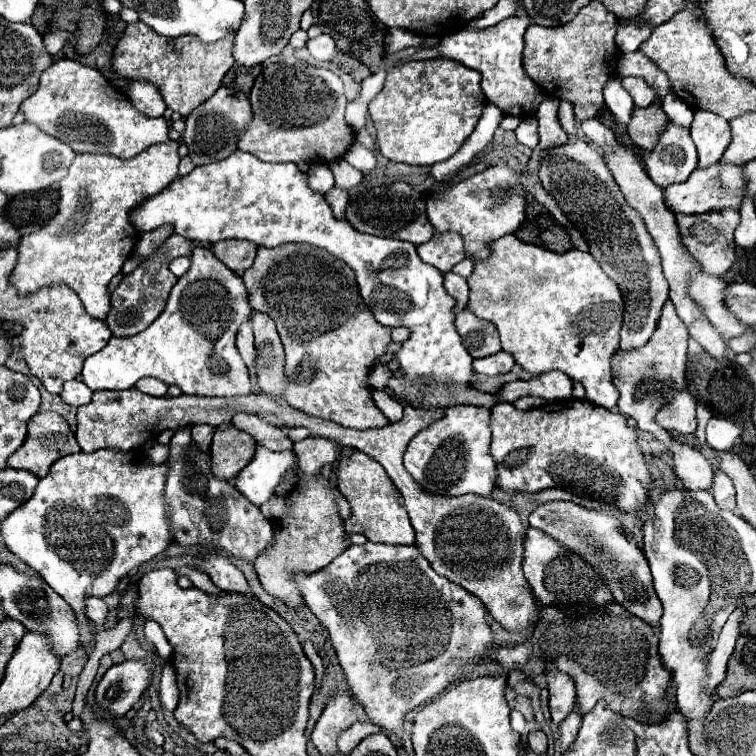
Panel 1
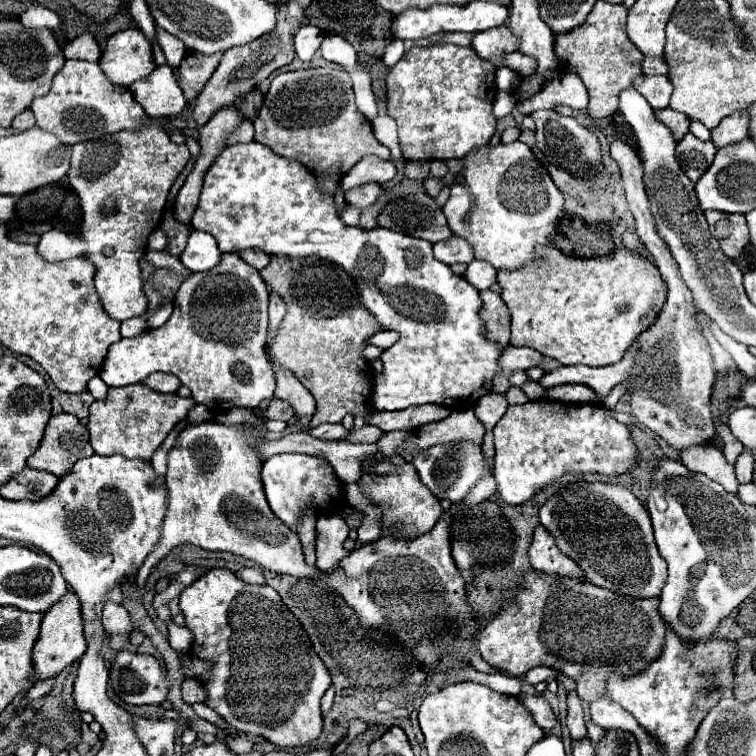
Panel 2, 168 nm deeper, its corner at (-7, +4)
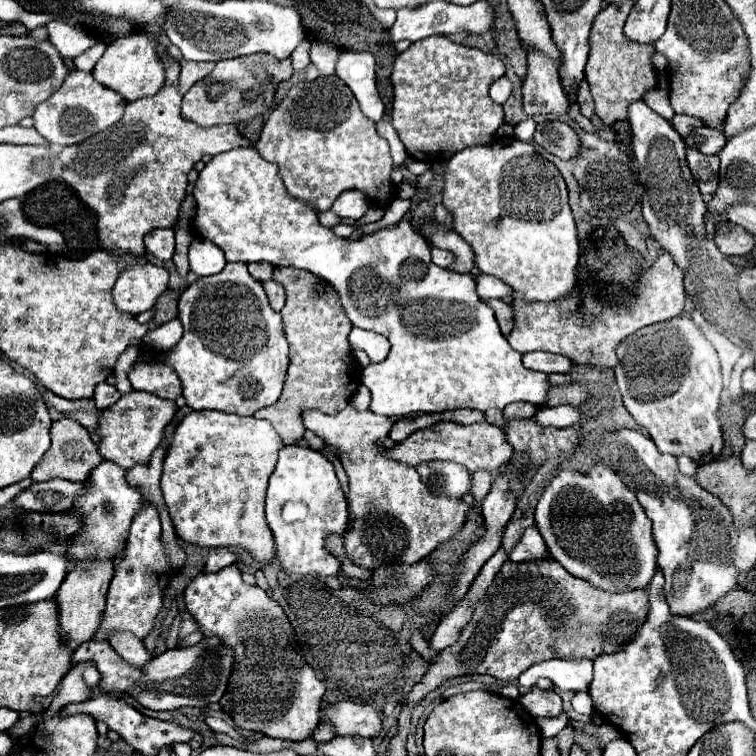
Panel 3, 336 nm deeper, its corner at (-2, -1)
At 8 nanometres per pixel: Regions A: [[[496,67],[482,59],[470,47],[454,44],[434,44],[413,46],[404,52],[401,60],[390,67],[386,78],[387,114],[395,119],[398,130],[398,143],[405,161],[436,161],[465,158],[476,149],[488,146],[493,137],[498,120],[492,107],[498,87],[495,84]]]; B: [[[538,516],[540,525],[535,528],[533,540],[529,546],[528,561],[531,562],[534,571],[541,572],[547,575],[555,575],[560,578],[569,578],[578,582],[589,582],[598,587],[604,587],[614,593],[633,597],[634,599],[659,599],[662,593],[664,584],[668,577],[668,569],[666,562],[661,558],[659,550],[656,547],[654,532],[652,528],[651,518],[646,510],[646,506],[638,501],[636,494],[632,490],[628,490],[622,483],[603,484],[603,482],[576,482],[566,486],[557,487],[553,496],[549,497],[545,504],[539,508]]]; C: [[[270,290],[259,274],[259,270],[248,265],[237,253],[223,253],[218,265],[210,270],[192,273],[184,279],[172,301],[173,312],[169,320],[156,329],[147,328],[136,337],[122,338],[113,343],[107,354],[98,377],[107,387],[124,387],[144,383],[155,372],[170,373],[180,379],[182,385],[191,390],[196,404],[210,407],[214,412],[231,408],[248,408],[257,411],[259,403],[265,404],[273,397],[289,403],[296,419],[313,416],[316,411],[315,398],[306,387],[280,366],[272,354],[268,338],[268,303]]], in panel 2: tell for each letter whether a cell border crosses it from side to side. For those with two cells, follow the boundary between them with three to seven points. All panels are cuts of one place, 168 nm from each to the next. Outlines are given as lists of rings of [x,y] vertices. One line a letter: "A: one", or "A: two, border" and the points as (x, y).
A: one
B: two, border (540, 524), (552, 534), (558, 547), (583, 571), (586, 581)
C: two, border (268, 341), (264, 347), (266, 358), (269, 361), (269, 366), (274, 376), (274, 396)

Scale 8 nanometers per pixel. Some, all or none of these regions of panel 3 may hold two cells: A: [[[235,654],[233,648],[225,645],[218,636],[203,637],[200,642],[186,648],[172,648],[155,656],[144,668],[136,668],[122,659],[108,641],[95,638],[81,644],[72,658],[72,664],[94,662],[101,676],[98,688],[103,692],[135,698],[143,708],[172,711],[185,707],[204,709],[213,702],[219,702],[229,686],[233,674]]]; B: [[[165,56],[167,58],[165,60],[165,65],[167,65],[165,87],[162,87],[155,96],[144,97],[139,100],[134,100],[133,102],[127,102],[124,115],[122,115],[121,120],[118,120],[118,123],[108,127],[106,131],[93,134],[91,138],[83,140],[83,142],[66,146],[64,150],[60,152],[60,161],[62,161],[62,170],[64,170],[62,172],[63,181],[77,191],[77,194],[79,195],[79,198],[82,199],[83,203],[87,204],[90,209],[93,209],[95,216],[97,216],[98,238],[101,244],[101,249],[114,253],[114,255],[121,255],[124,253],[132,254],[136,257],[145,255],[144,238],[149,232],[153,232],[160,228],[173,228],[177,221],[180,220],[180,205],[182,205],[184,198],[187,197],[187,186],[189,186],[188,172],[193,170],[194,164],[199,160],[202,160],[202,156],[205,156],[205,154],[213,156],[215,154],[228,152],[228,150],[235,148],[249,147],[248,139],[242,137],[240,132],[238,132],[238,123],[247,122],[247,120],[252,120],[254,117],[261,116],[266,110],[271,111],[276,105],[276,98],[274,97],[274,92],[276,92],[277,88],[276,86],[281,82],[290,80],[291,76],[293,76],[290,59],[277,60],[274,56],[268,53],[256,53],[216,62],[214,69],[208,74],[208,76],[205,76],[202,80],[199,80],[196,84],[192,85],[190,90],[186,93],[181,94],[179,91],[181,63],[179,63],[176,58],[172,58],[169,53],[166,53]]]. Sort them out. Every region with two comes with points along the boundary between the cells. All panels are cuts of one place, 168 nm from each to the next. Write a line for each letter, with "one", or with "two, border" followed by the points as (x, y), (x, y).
A: one
B: two, border (183, 94), (180, 113), (186, 119), (194, 121), (203, 127), (224, 123), (236, 125)

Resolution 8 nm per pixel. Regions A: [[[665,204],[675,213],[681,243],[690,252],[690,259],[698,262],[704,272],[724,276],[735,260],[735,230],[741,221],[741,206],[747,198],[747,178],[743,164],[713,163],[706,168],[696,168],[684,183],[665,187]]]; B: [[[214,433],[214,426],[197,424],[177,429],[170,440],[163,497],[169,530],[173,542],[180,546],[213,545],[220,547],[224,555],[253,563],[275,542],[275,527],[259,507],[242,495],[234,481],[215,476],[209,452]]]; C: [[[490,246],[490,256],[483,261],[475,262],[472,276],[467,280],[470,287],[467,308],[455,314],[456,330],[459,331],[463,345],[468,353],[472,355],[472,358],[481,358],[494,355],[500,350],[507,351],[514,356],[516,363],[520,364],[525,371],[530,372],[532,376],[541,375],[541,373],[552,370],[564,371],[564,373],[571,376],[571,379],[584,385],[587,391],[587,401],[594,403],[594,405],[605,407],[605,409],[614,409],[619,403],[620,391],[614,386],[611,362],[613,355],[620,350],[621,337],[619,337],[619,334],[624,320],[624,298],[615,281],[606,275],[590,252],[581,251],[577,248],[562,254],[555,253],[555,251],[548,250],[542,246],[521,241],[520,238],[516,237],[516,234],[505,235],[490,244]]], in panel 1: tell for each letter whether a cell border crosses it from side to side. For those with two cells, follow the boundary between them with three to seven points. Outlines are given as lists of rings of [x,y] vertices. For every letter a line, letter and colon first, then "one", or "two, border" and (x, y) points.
A: two, border (739, 211), (737, 209), (722, 209), (696, 214), (681, 212), (675, 214)
B: two, border (190, 427), (191, 437), (208, 452)
C: two, border (467, 308), (478, 317), (489, 321), (496, 328), (501, 349)

